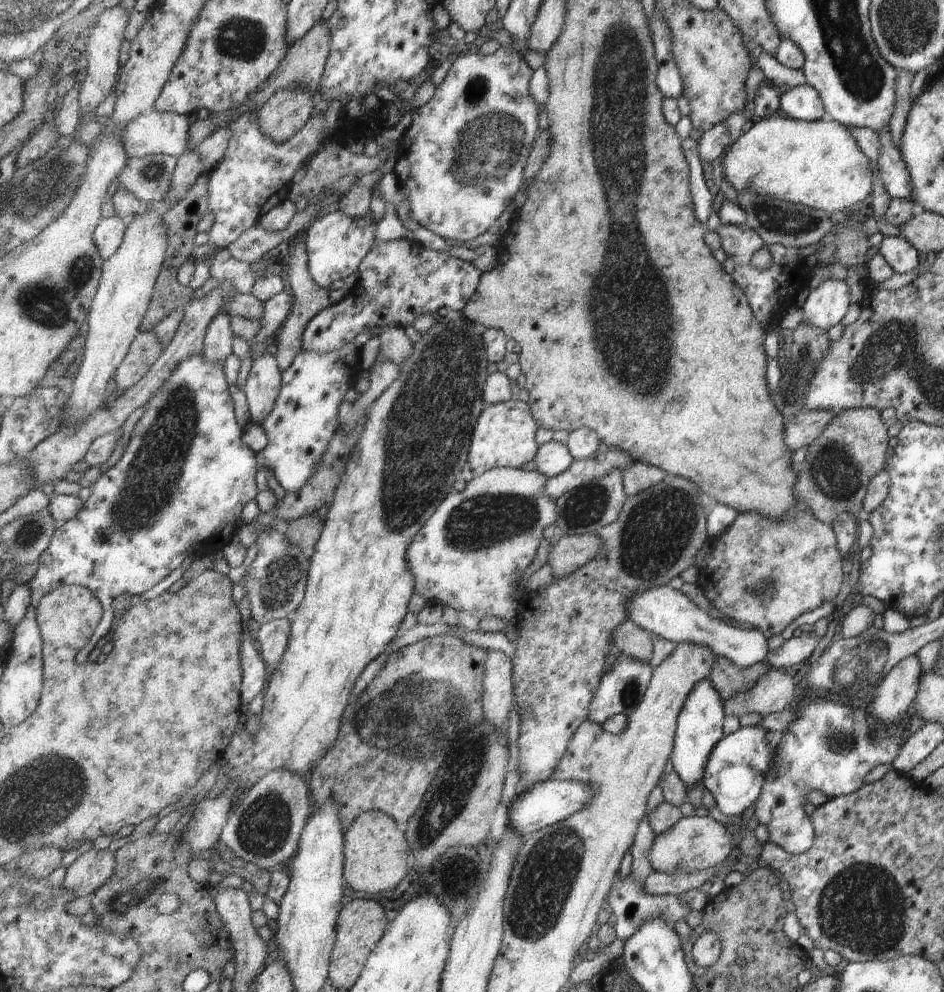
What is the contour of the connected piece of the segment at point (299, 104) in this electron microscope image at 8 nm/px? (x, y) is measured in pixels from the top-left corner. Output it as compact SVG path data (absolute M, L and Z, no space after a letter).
M281 90L261 106L257 120L265 136L277 144L289 142L301 132L309 119L320 107L317 95L305 90Z

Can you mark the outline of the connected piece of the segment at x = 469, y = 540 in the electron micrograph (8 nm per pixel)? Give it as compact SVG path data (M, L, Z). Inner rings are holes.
M497 467L484 472L481 475L475 475L474 478L466 484L466 487L462 491L454 491L449 494L447 498L441 503L441 506L437 509L437 512L433 515L433 520L429 520L413 538L413 544L409 548L409 568L411 572L416 576L416 594L422 596L429 604L438 602L438 604L444 604L453 608L456 612L468 612L477 618L483 618L486 616L495 616L501 621L509 624L516 621L519 612L519 600L511 597L511 594L515 592L515 588L519 586L519 580L527 566L533 562L537 549L539 548L539 542L543 539L543 532L547 526L558 526L557 520L559 520L559 512L557 512L557 500L551 498L545 490L545 484L547 484L548 477L544 474L536 471L527 471L511 467Z

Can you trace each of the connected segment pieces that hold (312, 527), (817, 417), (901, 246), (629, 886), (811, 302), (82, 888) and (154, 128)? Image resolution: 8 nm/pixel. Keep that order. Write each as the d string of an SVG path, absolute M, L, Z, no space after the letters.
M315 513L286 522L283 532L293 546L299 546L301 550L311 553L315 550L316 544L323 534L323 529L324 520L321 520Z
M814 410L785 418L785 444L791 450L807 447L821 434L821 430L833 420L836 412Z
M883 236L875 241L879 256L894 273L906 273L918 267L919 254L905 239Z
M617 876L616 883L613 884L613 890L609 894L608 904L612 909L612 912L617 916L617 924L614 926L618 938L626 941L628 938L631 938L637 930L641 930L641 926L645 922L649 922L651 918L663 918L667 924L671 924L675 928L675 924L679 920L685 920L691 912L691 908L681 902L679 896L651 896L643 890L644 882L639 882L635 880L633 876L627 876L626 878L619 878Z
M827 278L813 290L806 290L801 296L802 322L826 332L829 326L841 322L849 306L849 293L845 281Z
M92 849L66 868L63 886L77 898L89 900L108 883L116 871L115 853L111 850Z
M152 107L149 111L137 116L119 136L123 140L129 158L143 158L149 155L183 156L189 151L189 115L176 112L159 112Z

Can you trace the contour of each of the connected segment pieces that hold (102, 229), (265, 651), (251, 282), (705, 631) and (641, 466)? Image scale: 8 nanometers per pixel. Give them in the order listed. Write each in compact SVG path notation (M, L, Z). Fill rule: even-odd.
M117 215L101 219L94 234L94 239L104 260L109 260L115 252L119 252L125 238L127 226L127 221Z
M292 617L273 620L260 625L258 642L261 648L261 658L267 664L280 664L287 652L292 632Z
M228 248L221 250L212 260L211 274L218 282L233 282L235 290L243 294L253 295L253 288L257 284L258 274L252 271L247 262L237 260Z
M667 586L649 588L641 594L635 594L629 602L629 616L637 626L641 626L657 638L663 637L676 643L691 643L707 646L715 656L723 656L732 661L737 668L749 668L763 662L767 654L766 638L757 629L741 629L725 623L719 618L711 618L699 609L679 589Z
M635 461L635 464L624 472L626 495L637 496L637 494L661 484L667 475L668 473L661 470L658 466Z

